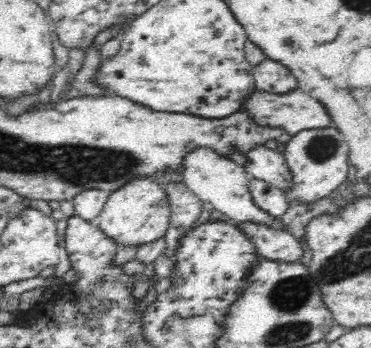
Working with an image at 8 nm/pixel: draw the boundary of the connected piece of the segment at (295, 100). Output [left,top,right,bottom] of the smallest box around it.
[238,85,331,136]

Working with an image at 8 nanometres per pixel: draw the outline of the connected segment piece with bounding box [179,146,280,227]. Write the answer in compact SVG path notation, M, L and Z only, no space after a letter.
M198 146L194 150L187 150L179 162L179 171L183 174L183 183L203 202L210 202L216 210L229 216L231 220L244 222L258 221L260 224L272 223L280 227L278 219L262 212L254 204L249 181L251 176L246 172L245 166L240 166L228 153L218 152L212 146Z

